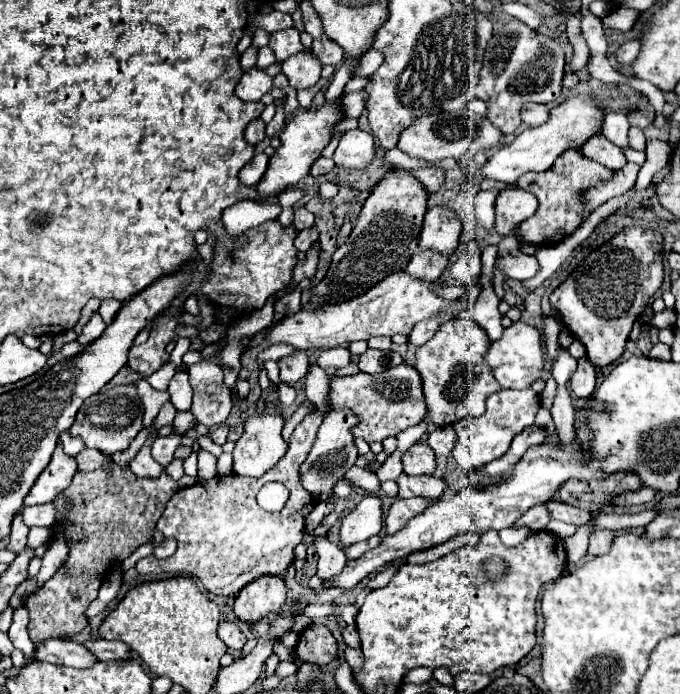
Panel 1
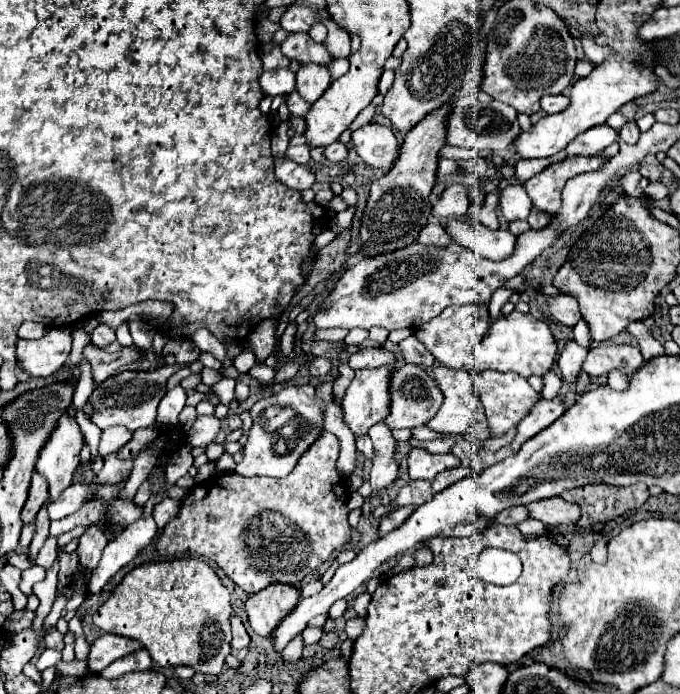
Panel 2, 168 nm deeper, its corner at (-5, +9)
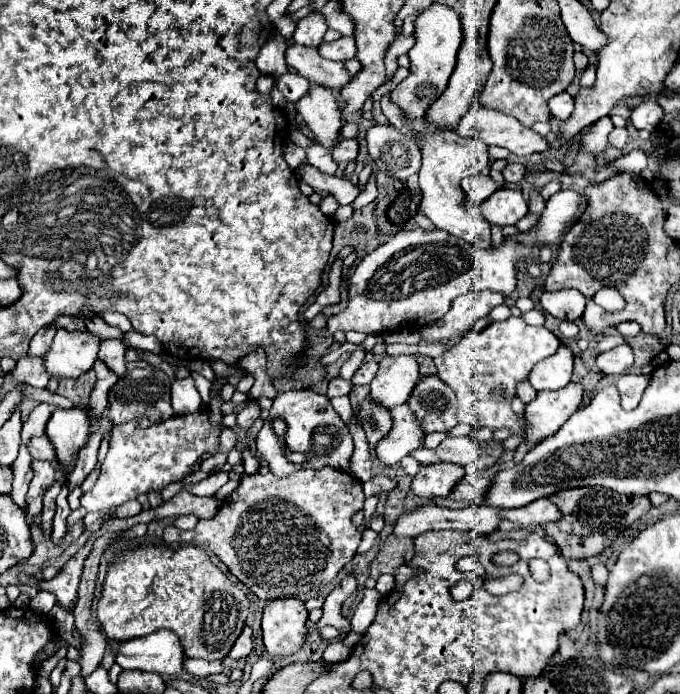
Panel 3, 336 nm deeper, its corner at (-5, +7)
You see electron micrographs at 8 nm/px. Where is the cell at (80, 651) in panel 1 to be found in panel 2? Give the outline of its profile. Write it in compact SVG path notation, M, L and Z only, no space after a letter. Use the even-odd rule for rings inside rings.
M103 635L89 645L87 665L91 671L103 671L115 659L133 653L141 647L135 639L121 639L121 635Z

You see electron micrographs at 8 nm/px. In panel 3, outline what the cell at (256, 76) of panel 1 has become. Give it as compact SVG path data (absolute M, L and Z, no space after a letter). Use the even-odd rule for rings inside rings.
M285 73L281 77L277 77L277 87L283 93L287 103L297 103L301 97L305 97L309 93L311 83L295 73Z

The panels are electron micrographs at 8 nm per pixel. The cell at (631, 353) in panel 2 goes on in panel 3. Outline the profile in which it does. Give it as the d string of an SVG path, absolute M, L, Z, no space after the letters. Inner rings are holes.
M619 345L597 357L597 367L605 375L623 375L633 367L633 349L629 345Z

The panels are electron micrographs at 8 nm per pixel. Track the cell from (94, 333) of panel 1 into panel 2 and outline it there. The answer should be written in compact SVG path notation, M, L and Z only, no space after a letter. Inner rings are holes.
M101 323L101 325L97 325L97 327L93 329L93 333L91 333L91 343L93 343L93 345L105 347L105 345L109 345L111 341L115 341L115 329L113 329L113 327Z

